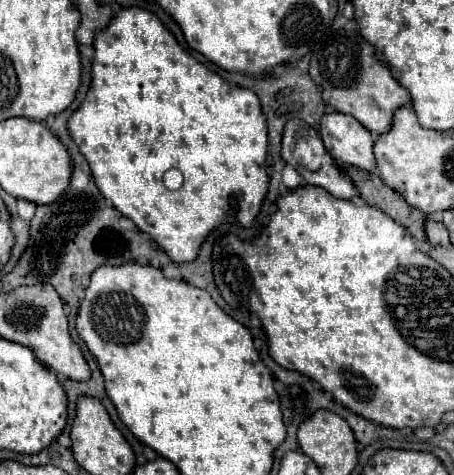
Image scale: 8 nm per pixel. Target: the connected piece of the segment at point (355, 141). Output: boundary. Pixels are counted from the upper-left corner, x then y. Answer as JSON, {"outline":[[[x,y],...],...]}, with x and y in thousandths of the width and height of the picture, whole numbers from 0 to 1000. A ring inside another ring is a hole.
{"outline":[[[742,234],[720,238],[707,255],[707,288],[733,335],[800,360],[830,356],[822,326],[826,293],[817,276],[773,242],[751,242]]]}

